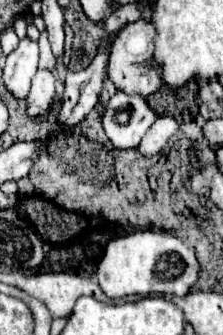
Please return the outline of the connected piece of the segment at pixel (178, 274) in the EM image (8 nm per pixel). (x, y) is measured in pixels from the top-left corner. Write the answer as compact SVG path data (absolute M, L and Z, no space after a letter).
M138 231L123 237L116 237L106 245L104 257L96 269L100 289L110 299L120 299L126 295L154 295L170 293L176 297L186 297L192 285L198 281L200 265L194 249L184 245L178 237L168 233Z

